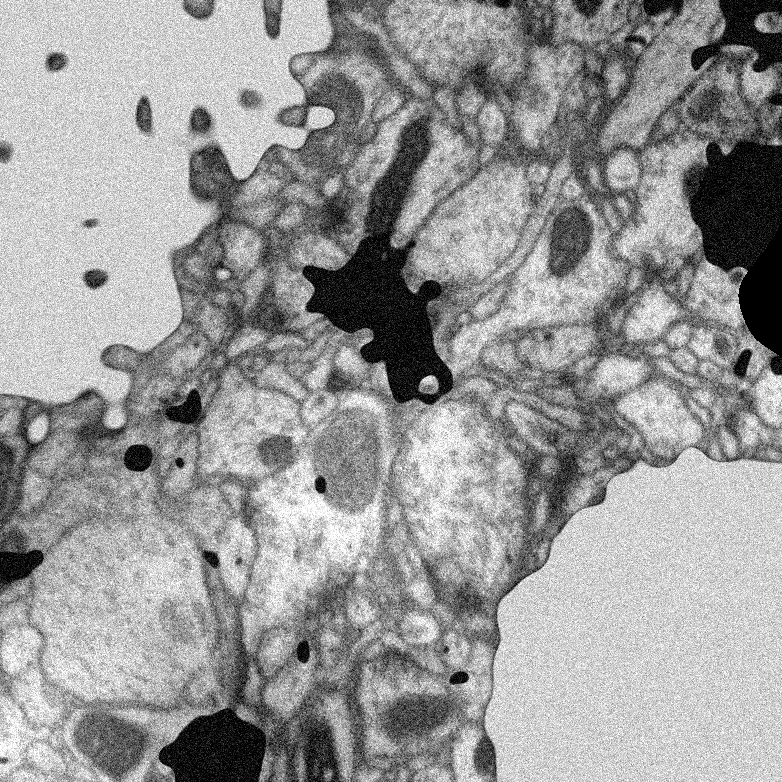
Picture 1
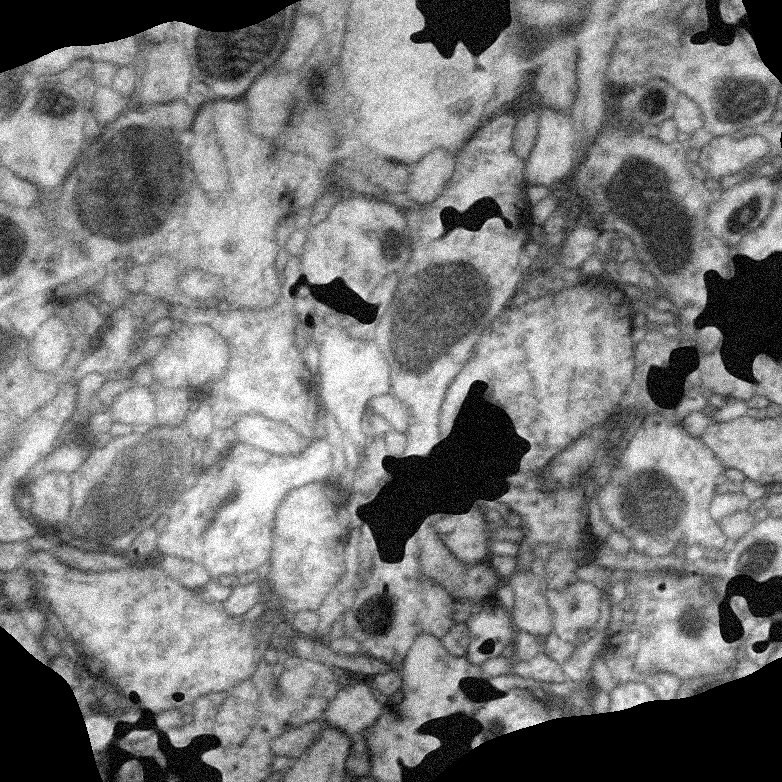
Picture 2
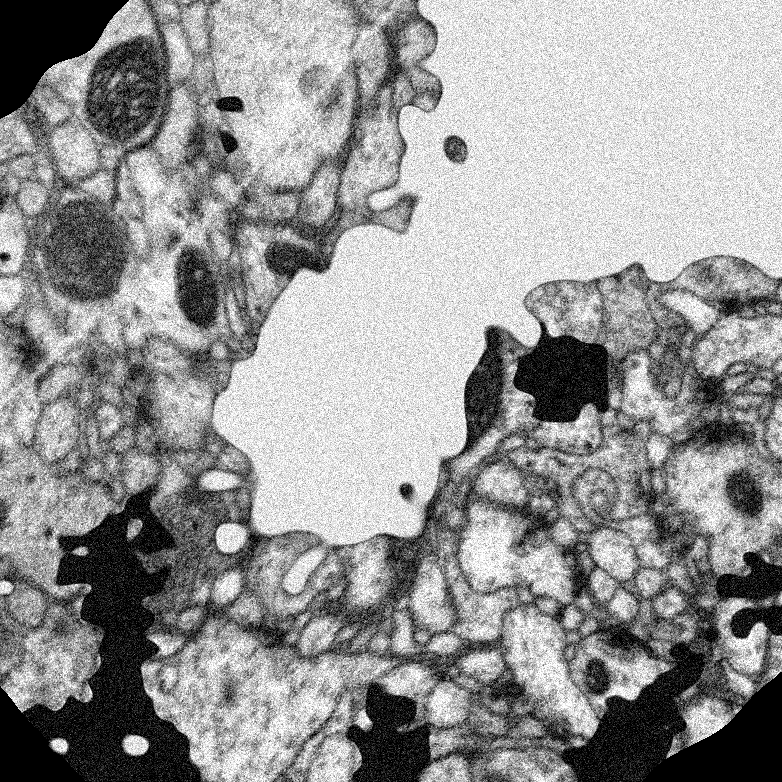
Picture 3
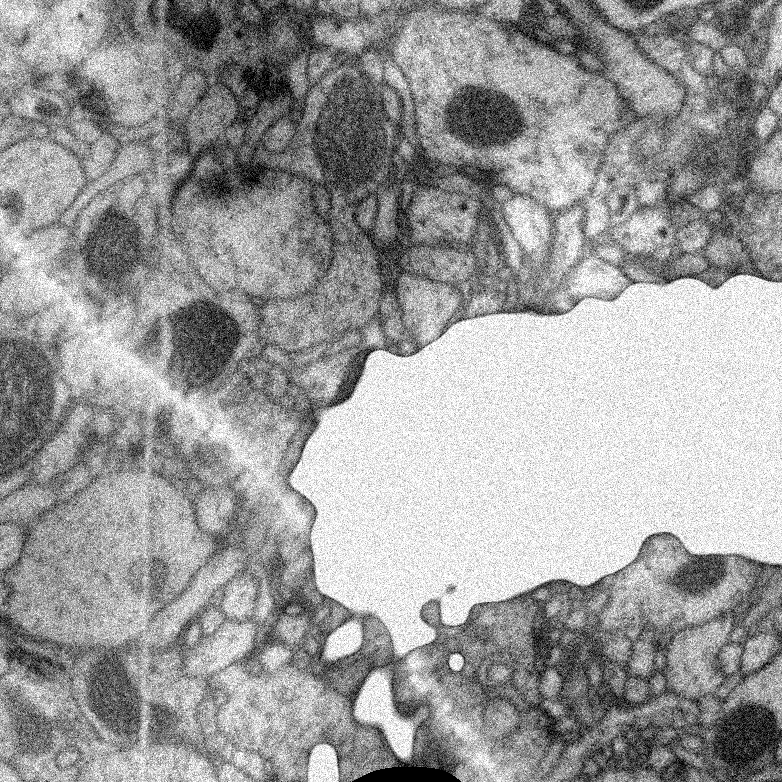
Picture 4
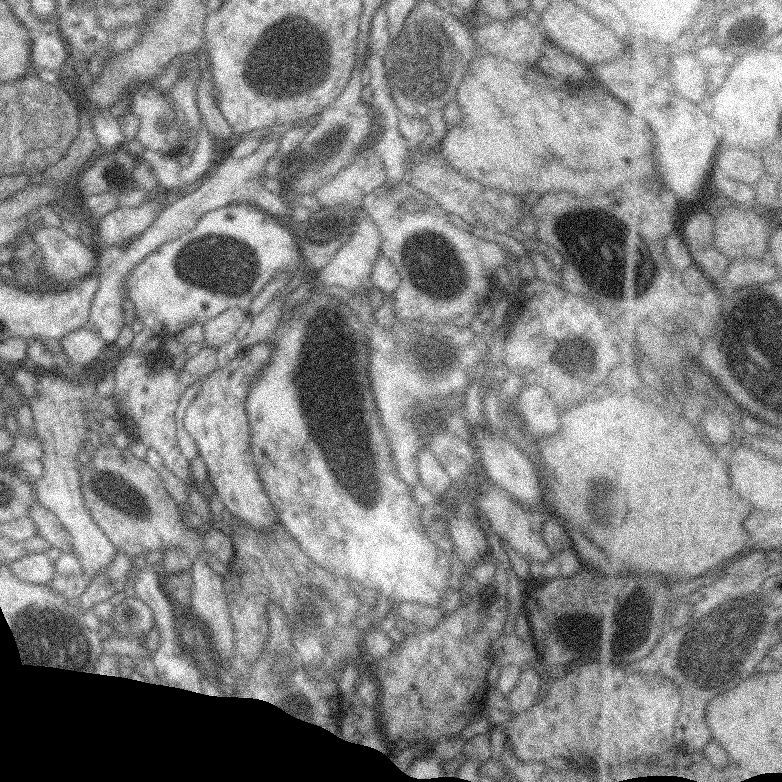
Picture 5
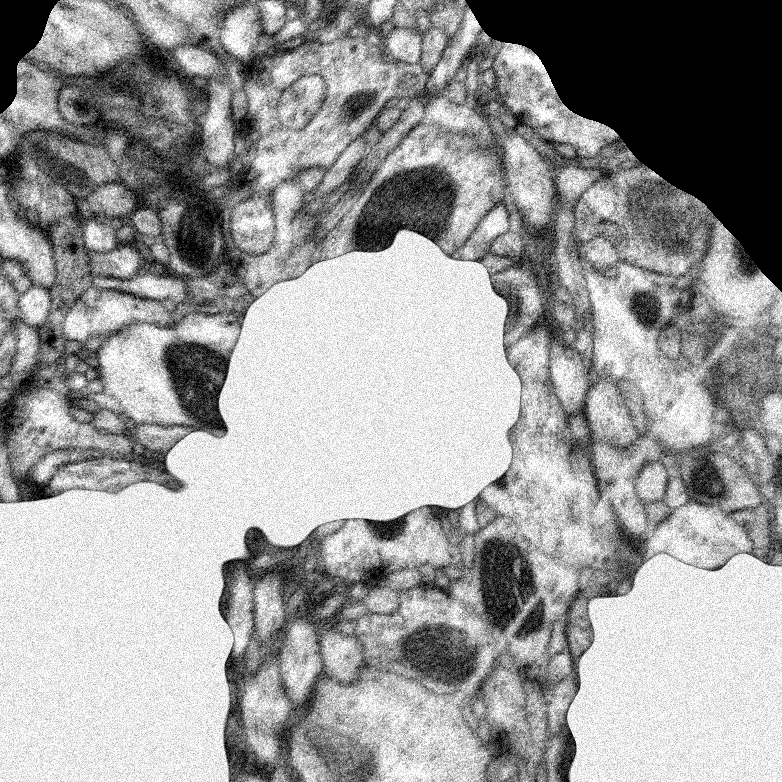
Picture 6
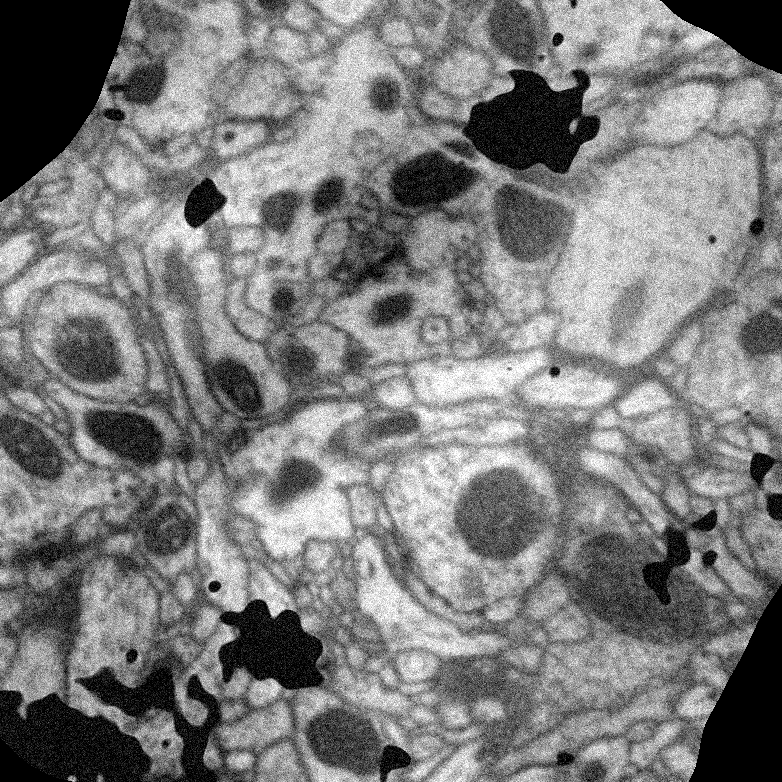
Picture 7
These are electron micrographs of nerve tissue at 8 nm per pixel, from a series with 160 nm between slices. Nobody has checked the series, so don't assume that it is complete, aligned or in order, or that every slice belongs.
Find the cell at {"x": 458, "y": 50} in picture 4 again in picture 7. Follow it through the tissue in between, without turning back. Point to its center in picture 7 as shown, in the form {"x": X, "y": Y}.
{"x": 85, "y": 343}

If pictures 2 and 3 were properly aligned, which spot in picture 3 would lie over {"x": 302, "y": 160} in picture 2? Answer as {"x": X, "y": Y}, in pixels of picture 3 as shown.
{"x": 211, "y": 205}

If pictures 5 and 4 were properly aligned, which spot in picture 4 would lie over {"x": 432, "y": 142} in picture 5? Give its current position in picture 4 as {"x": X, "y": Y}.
{"x": 351, "y": 236}

